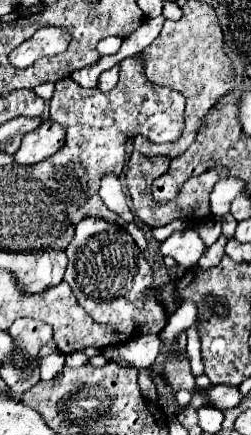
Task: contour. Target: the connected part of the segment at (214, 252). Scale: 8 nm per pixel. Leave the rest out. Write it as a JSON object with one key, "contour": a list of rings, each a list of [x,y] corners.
{"contour":[[[220,235],[218,237],[218,241],[212,245],[212,247],[208,247],[208,251],[206,251],[206,255],[200,258],[198,261],[198,265],[202,267],[202,269],[210,269],[210,267],[216,267],[218,263],[220,263],[220,259],[224,257],[224,247],[226,247],[226,237],[224,235]]]}

